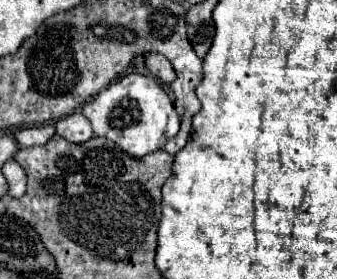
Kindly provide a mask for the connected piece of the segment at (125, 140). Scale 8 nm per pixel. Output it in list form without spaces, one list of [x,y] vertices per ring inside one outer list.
[[[127,73],[113,81],[105,91],[83,105],[83,113],[91,121],[95,135],[115,141],[133,157],[145,157],[147,153],[163,149],[165,143],[177,135],[181,123],[173,101],[159,81],[139,73]]]

